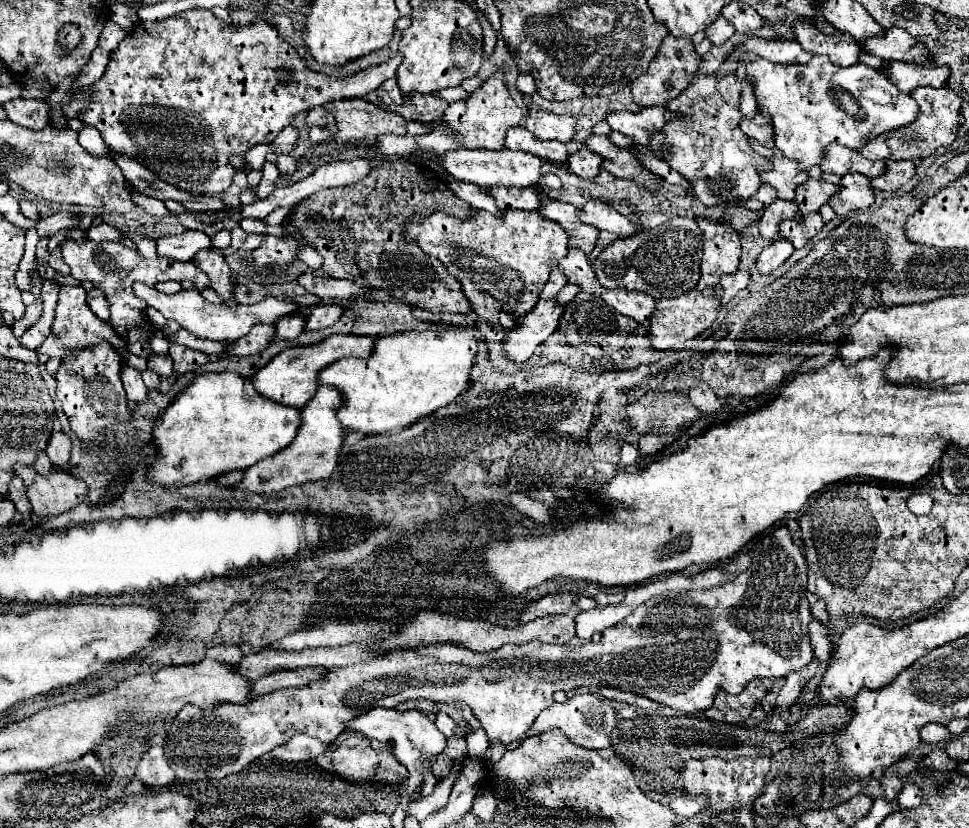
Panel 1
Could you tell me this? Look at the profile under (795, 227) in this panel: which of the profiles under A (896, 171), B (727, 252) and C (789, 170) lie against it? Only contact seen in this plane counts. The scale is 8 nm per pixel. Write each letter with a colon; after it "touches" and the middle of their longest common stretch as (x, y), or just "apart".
A: apart
B: apart
C: apart

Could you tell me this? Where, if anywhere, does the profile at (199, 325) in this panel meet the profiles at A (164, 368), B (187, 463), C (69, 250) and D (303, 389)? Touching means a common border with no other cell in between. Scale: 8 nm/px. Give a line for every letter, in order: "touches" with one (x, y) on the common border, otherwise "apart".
A: apart
B: apart
C: touches (138, 296)
D: apart

